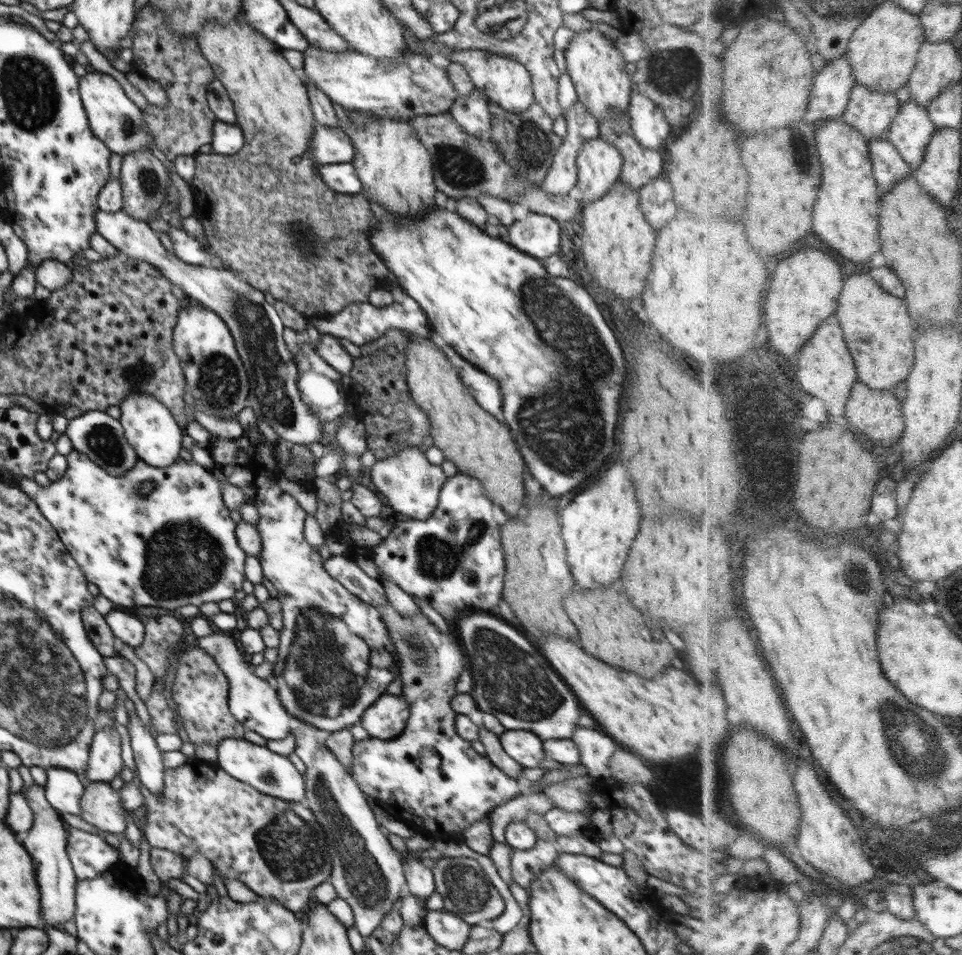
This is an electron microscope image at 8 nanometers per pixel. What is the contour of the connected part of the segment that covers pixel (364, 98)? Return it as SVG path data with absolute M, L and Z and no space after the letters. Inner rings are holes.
M309 45L303 54L306 79L344 110L401 120L448 112L458 98L446 71L432 64L430 58L409 50L402 53L398 63L380 63L356 51L334 52L314 45Z

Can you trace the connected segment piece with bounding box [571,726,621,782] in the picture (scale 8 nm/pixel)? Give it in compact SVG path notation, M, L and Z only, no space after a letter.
M592 728L574 729L571 739L580 751L581 762L587 768L587 774L597 780L609 782L610 757L621 746L613 739L592 730Z

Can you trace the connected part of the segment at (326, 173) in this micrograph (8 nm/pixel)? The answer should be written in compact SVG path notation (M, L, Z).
M350 162L342 164L320 164L319 173L323 181L337 193L356 195L363 192L354 165Z

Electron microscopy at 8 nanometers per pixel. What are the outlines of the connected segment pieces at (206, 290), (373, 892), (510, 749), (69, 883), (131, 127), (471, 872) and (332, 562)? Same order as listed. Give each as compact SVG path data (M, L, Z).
M122 210L114 213L96 211L94 215L97 232L122 254L143 260L157 268L173 286L181 288L188 298L215 312L228 327L234 337L236 351L242 359L250 383L247 406L254 410L257 418L266 422L279 438L293 444L305 446L323 439L324 420L309 409L301 400L297 387L298 369L290 350L283 339L282 320L276 309L266 301L261 290L250 286L228 268L203 267L186 264L176 255L170 254L160 243L158 232L148 222L128 216Z
M297 719L293 720L291 732L294 733L296 737L295 753L306 765L306 773L304 776L306 799L303 802L291 802L262 794L262 792L258 792L253 786L232 778L228 774L222 774L223 770L216 772L216 774L210 778L210 776L200 776L200 774L196 774L196 772L194 772L192 768L188 768L188 766L181 766L173 769L165 769L164 788L161 792L161 798L146 797L147 811L145 824L142 824L142 821L137 819L136 815L133 813L131 818L140 830L144 830L149 844L151 844L153 848L166 849L184 858L190 858L193 854L196 854L196 852L201 852L210 860L213 868L218 870L222 882L224 882L225 878L238 878L242 884L246 884L252 892L255 892L260 897L270 898L294 912L306 911L309 906L308 902L310 902L310 897L313 896L313 890L319 884L329 881L330 884L334 885L337 895L351 906L355 920L354 927L356 927L356 930L365 938L370 936L381 925L384 917L392 910L394 903L401 898L400 893L402 892L403 886L407 884L407 880L405 879L405 874L402 872L404 864L400 859L406 856L406 853L398 851L390 845L388 837L381 831L382 827L379 825L379 818L374 815L372 808L368 805L357 781L353 779L353 776L349 773L347 768L338 761L334 753L325 743L320 742L316 737L316 730L318 730L318 728L312 724L301 722L301 720Z
M506 729L499 735L499 741L506 754L524 768L536 768L547 757L543 749L543 740L533 732Z
M36 782L26 788L24 798L30 804L35 816L34 824L30 828L30 832L26 834L26 838L22 840L22 844L26 844L24 848L30 852L34 862L34 870L36 870L36 880L40 886L40 906L42 906L42 920L56 928L61 924L72 920L76 912L76 891L77 882L79 881L74 872L71 860L66 852L67 847L67 829L66 824L62 821L60 813L51 806L45 797L45 787L38 785Z
M95 71L79 78L79 84L80 97L90 130L98 140L104 142L106 148L121 156L136 151L150 151L150 142L154 144L156 139L143 118L145 113L126 96L122 86L112 76Z
M442 857L432 864L435 890L444 899L444 908L462 918L469 925L487 924L502 914L505 900L489 881L476 859L469 857Z
M345 552L325 560L324 568L334 580L338 580L348 592L360 598L365 604L378 607L385 604L386 594L378 579L370 578L355 563L352 555Z

